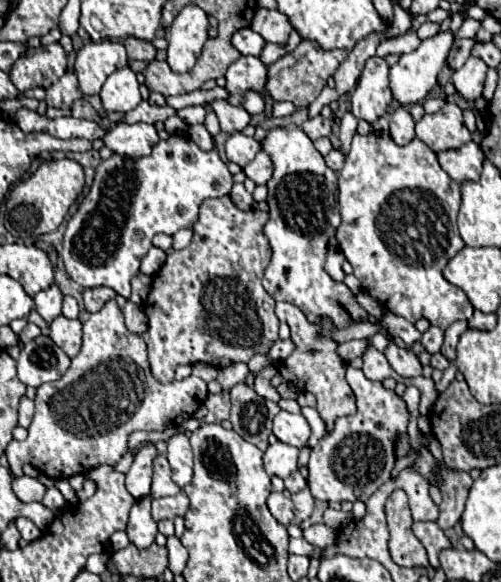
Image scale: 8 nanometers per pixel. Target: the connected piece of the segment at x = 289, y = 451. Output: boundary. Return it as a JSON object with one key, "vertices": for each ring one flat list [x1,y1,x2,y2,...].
{"vertices":[[283,442,271,444,263,458,267,474,279,476,285,480,289,474,297,470,297,456,299,456,299,450,295,446,289,446]]}

